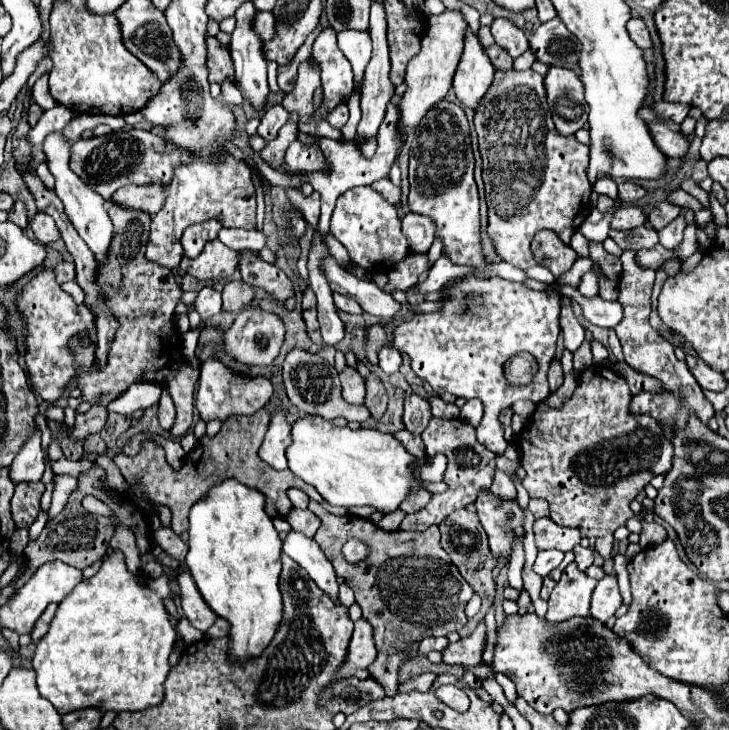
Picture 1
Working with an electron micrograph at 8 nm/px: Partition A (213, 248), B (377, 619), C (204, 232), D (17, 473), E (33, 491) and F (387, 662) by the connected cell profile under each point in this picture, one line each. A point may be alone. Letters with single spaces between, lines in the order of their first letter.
A
B F
C
D
E

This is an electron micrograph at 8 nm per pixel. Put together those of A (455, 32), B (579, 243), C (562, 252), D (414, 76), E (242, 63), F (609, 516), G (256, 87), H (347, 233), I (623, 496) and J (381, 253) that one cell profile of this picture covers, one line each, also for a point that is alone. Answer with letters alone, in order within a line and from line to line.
A D
B
C
E G
F I
H J

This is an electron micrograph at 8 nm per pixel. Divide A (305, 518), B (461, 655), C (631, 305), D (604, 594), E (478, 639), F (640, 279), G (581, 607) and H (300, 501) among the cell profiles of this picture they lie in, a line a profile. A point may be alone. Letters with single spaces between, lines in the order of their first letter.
A
B E
C F
D
G
H

